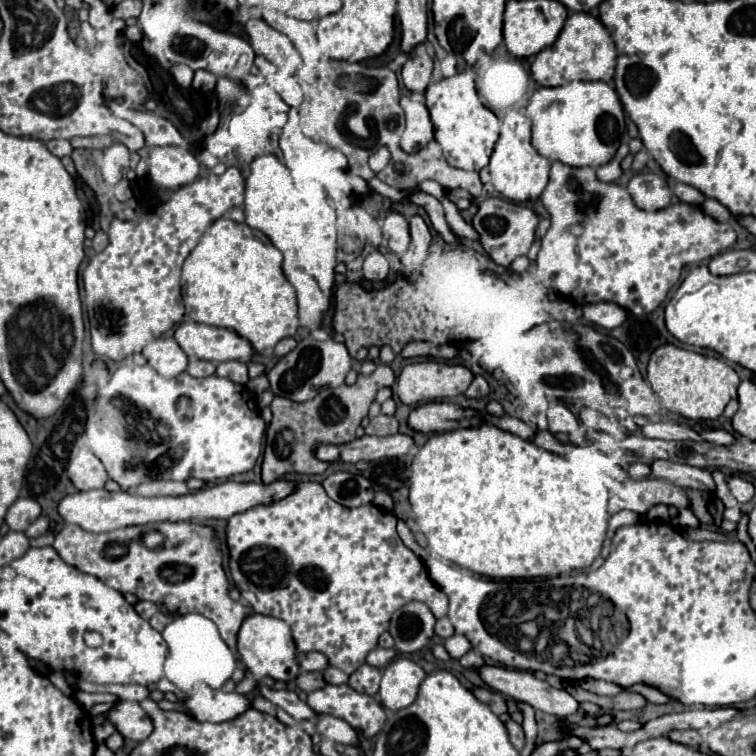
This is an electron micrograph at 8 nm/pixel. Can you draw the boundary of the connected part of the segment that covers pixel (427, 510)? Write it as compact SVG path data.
M480 424L480 426L472 426L472 428L458 428L458 430L450 430L450 432L442 432L442 434L432 434L432 436L426 440L426 444L420 447L422 448L416 450L418 451L418 454L414 456L414 462L412 462L412 478L410 478L409 488L410 504L408 504L411 513L409 514L406 524L410 529L414 522L419 524L422 534L426 537L428 542L428 557L423 560L425 566L426 560L430 560L430 564L446 564L446 566L450 566L450 568L454 568L454 570L458 570L458 572L462 572L462 574L466 574L466 570L470 570L470 572L476 572L476 574L480 574L480 576L488 576L488 578L532 578L532 576L560 576L560 574L566 574L566 572L570 572L570 570L574 570L574 568L586 568L586 566L590 566L590 564L600 556L602 542L604 542L604 538L606 538L606 530L608 530L608 512L606 512L608 490L606 490L606 486L604 486L604 482L602 482L598 470L594 468L592 458L590 458L588 452L584 452L584 454L580 452L580 454L578 454L578 450L576 450L576 452L570 452L570 454L564 454L564 456L560 456L560 454L552 454L552 452L548 452L548 450L536 446L534 442L528 442L528 440L524 440L524 438L518 438L518 436L514 436L514 434L506 432L506 430L500 430L500 428L492 426L492 424Z

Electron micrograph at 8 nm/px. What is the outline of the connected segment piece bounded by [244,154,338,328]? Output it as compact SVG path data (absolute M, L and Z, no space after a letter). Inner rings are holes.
M274 154L256 156L250 162L250 172L246 176L246 194L244 194L244 214L246 224L250 228L262 230L272 244L284 254L284 274L290 280L290 284L296 288L298 294L298 312L300 312L300 324L308 328L312 322L318 322L326 308L330 306L332 298L332 286L334 286L334 266L336 266L336 248L338 248L338 236L336 236L336 212L328 202L326 190L316 190L316 194L308 192L304 194L298 190L298 184L294 182L290 170L284 162L280 162Z

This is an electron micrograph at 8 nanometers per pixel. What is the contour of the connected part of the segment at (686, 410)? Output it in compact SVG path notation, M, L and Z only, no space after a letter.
M664 344L652 352L646 378L662 406L688 420L716 420L724 412L726 404L736 398L740 384L738 374L726 362L676 348L672 344Z

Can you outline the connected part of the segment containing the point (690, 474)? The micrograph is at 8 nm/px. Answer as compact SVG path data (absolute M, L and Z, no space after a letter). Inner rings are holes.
M654 460L650 464L652 476L670 480L682 488L704 488L714 492L714 480L710 476L710 470L706 468L696 468L696 466L686 466L686 464L676 464L670 460Z

